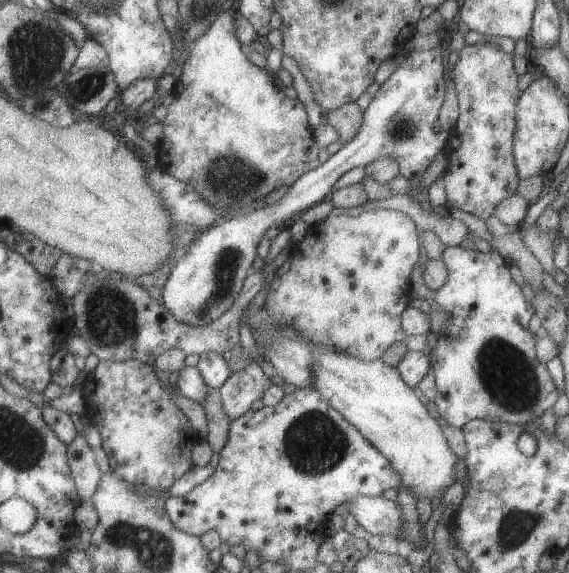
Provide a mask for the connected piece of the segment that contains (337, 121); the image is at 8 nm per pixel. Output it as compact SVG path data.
M353 102L325 112L325 122L338 132L338 142L343 146L360 129L362 110Z

